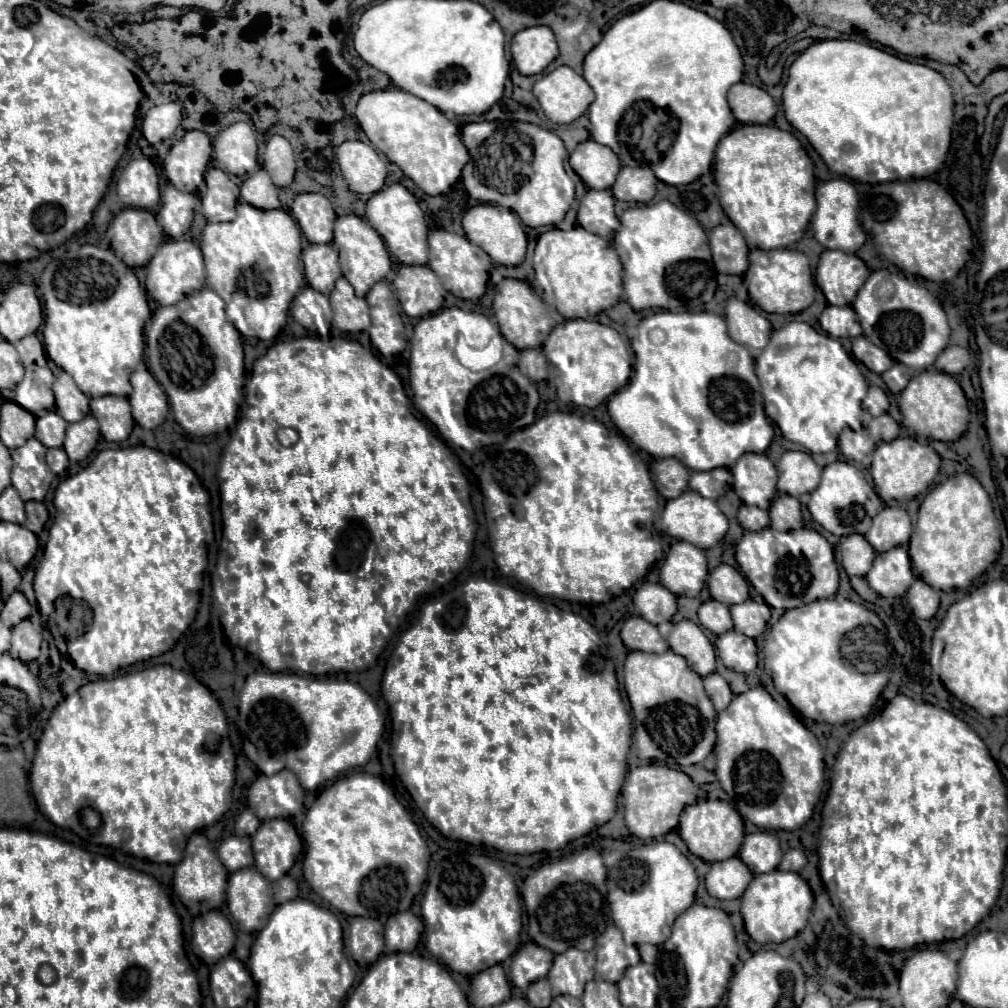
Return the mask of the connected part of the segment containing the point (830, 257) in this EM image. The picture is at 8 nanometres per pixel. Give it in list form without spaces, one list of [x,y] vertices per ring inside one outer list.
[[[824,250],[820,254],[816,284],[834,306],[850,306],[868,276],[868,266],[856,254],[838,250]]]

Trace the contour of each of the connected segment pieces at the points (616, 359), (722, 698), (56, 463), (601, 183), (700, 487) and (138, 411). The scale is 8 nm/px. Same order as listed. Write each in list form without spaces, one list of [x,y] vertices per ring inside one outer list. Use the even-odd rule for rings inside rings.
[[[570,319],[558,324],[546,344],[543,344],[542,351],[548,358],[550,375],[549,380],[555,386],[557,396],[565,403],[574,403],[578,406],[596,408],[602,404],[610,394],[614,394],[618,388],[626,386],[629,381],[632,364],[632,351],[630,345],[613,328],[598,324],[596,320]]]
[[[716,672],[704,678],[704,688],[706,688],[706,694],[712,700],[716,712],[722,712],[722,708],[726,708],[730,704],[732,696],[734,696],[730,686],[728,686],[728,682]]]
[[[50,448],[46,454],[46,462],[54,474],[64,474],[68,468],[68,456],[62,448]]]
[[[592,138],[578,144],[578,148],[570,154],[570,166],[584,180],[584,184],[594,190],[612,188],[620,172],[618,156]]]
[[[722,468],[708,472],[692,472],[690,478],[690,488],[710,500],[718,500],[720,496],[724,496],[730,486],[732,486],[732,476]]]
[[[140,364],[130,376],[134,392],[130,396],[130,406],[134,420],[142,428],[158,428],[168,414],[168,400],[162,392],[162,386],[154,380],[154,376]]]

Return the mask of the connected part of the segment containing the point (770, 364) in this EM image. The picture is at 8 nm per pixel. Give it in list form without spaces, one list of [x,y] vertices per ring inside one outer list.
[[[790,322],[780,330],[774,330],[770,344],[756,358],[756,374],[762,386],[766,416],[778,424],[784,438],[802,444],[812,454],[836,450],[838,434],[844,428],[862,430],[862,398],[868,392],[868,384],[850,354],[832,336],[818,334],[812,326],[804,322]]]

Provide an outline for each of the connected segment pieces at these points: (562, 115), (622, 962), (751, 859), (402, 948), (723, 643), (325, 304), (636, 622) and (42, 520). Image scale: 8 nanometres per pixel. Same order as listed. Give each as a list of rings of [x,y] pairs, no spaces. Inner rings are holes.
[[[560,66],[542,76],[534,84],[534,96],[548,120],[556,124],[570,124],[582,116],[594,100],[594,92],[586,80],[570,66]]]
[[[610,924],[602,936],[598,936],[596,952],[596,978],[604,982],[618,982],[626,968],[636,965],[640,955],[636,946],[627,946],[622,940],[622,932]]]
[[[758,830],[754,834],[746,834],[738,858],[754,874],[764,874],[764,872],[776,870],[776,866],[782,860],[782,850],[780,850],[776,834],[764,832],[764,830]]]
[[[410,910],[390,916],[386,922],[384,938],[386,938],[386,952],[412,952],[424,932],[424,924],[418,916]]]
[[[730,630],[716,640],[716,650],[724,666],[728,666],[734,672],[750,674],[758,664],[758,650],[752,638],[742,636],[736,630]]]
[[[306,286],[298,292],[298,296],[292,302],[292,318],[302,324],[310,332],[318,332],[322,338],[328,336],[330,332],[330,320],[332,320],[332,310],[328,296],[322,292]]]
[[[640,616],[628,618],[622,626],[622,642],[628,650],[642,650],[642,652],[666,652],[668,642],[660,636],[658,628]]]
[[[26,502],[26,528],[30,528],[34,534],[42,534],[48,522],[48,510],[44,502]]]

